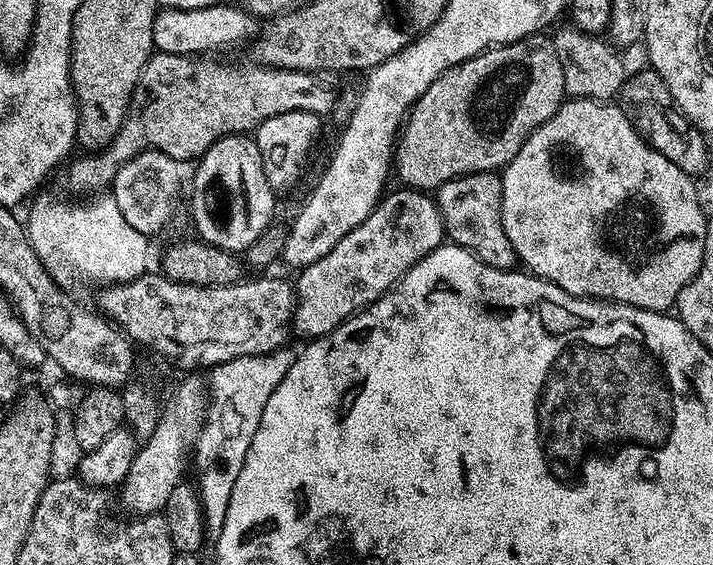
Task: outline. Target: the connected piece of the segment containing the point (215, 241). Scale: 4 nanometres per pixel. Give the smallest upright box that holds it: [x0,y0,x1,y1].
[192,134,278,253]

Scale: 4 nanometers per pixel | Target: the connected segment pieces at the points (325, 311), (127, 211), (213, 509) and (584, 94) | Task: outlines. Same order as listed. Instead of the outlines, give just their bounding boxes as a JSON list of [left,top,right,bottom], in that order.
[[292,190,445,338],[110,150,181,237],[194,346,297,536],[551,26,626,101]]

